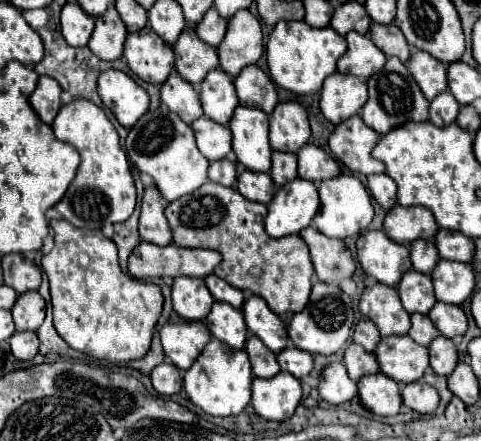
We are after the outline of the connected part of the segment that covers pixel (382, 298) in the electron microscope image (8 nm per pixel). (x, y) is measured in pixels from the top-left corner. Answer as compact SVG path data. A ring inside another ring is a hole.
M375 283L363 291L359 309L377 325L381 337L405 335L411 329L409 313L405 313L397 289L385 283Z

